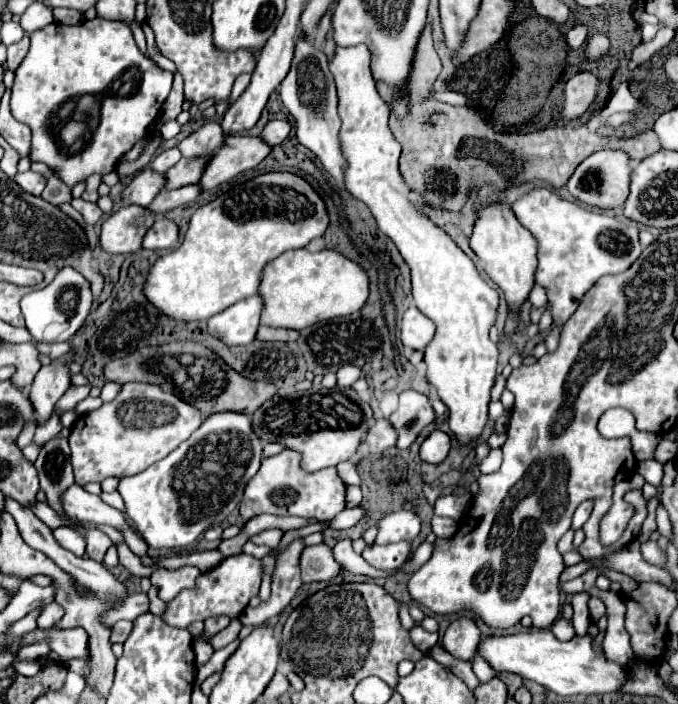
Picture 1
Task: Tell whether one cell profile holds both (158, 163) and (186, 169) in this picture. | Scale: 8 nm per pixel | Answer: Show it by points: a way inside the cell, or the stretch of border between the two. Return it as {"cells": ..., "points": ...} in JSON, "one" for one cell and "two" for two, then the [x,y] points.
{"cells":"two","points":[[165,173],[167,173],[171,168],[173,168],[173,166],[175,166],[177,162],[180,162],[183,157]]}

